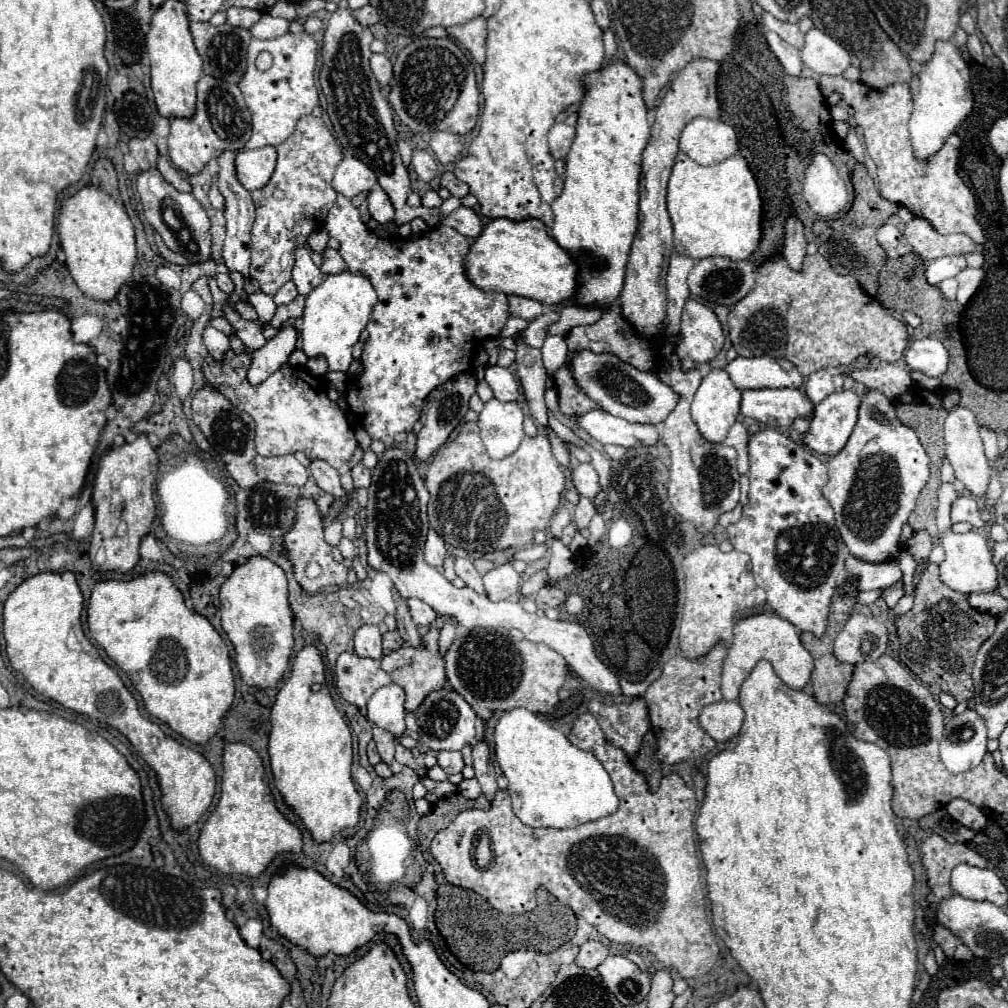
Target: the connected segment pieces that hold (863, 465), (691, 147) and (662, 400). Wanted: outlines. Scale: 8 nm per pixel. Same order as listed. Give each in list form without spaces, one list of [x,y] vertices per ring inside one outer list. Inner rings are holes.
[[[869,390],[859,406],[859,420],[845,448],[829,460],[829,482],[823,496],[835,510],[843,542],[853,556],[869,562],[899,558],[899,536],[921,488],[929,480],[929,458],[917,434],[897,420],[893,402]]]
[[[695,118],[683,128],[679,150],[693,158],[697,164],[711,166],[733,156],[739,150],[739,144],[735,130],[725,122]]]
[[[583,350],[575,354],[571,368],[577,384],[589,398],[593,398],[605,412],[627,422],[659,424],[673,412],[675,404],[679,402],[679,394],[667,384],[663,376],[641,372],[611,354],[593,354],[589,350]]]

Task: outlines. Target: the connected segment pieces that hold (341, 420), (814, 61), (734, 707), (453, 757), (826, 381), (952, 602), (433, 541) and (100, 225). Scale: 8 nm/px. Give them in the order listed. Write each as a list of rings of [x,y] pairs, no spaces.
[[[227,350],[223,360],[213,360],[213,362],[205,362],[203,364],[203,376],[207,380],[209,386],[213,386],[217,392],[221,392],[235,408],[247,412],[253,420],[255,420],[255,450],[261,456],[285,456],[285,454],[295,454],[295,452],[303,452],[309,460],[325,460],[329,462],[333,468],[341,468],[349,462],[349,458],[353,456],[355,448],[357,448],[357,440],[349,428],[349,424],[345,424],[345,414],[339,408],[337,402],[327,398],[327,386],[321,386],[321,380],[315,380],[311,374],[309,378],[301,378],[299,372],[285,364],[281,366],[275,374],[271,374],[267,378],[267,382],[251,386],[247,380],[247,370],[251,364],[251,354],[249,352],[233,352]]]
[[[817,28],[805,34],[801,58],[807,68],[827,76],[843,74],[851,64],[851,54],[839,42],[835,42],[831,36],[823,34]]]
[[[719,700],[701,710],[699,724],[715,742],[727,742],[741,730],[743,718],[745,712],[737,702]]]
[[[439,752],[437,754],[439,766],[447,772],[447,774],[457,774],[463,770],[463,758],[461,752]]]
[[[817,370],[811,376],[807,376],[807,380],[805,380],[805,392],[813,404],[819,404],[833,390],[835,390],[833,380],[831,380],[831,374],[827,370]]]
[[[929,564],[929,566],[933,566],[935,572],[933,570],[923,572],[921,582],[915,590],[913,608],[907,614],[895,618],[895,628],[899,634],[899,660],[915,676],[919,676],[925,684],[937,686],[939,690],[955,696],[957,702],[971,700],[971,696],[973,696],[973,680],[971,680],[973,660],[975,660],[975,654],[981,648],[981,644],[991,636],[991,630],[995,630],[995,618],[991,614],[979,614],[977,610],[973,610],[969,606],[965,594],[959,594],[959,592],[947,588],[939,580],[939,566],[937,564]]]
[[[429,530],[427,542],[425,542],[425,562],[429,566],[441,566],[445,554],[447,554],[445,542],[441,540],[441,536],[435,530]]]
[[[85,186],[61,200],[57,230],[67,256],[67,268],[79,290],[89,298],[109,302],[131,276],[137,260],[135,232],[125,208],[101,188]]]

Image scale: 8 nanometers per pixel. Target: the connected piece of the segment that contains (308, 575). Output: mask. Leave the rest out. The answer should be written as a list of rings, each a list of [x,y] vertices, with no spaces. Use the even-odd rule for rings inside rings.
[[[299,500],[297,502],[297,522],[295,526],[285,534],[283,548],[289,554],[289,560],[293,562],[295,578],[307,590],[309,594],[319,592],[323,586],[337,586],[347,582],[347,568],[339,562],[333,560],[331,556],[331,546],[323,538],[323,522],[317,512],[317,506],[313,500]],[[317,564],[317,566],[315,566]]]

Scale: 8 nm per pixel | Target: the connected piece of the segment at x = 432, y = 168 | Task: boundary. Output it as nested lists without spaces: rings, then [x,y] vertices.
[[[415,150],[415,152],[413,152],[413,158],[411,158],[411,168],[413,168],[415,174],[419,176],[419,180],[429,182],[431,178],[437,176],[439,164],[437,164],[437,160],[435,160],[429,152],[425,152],[425,150]]]

